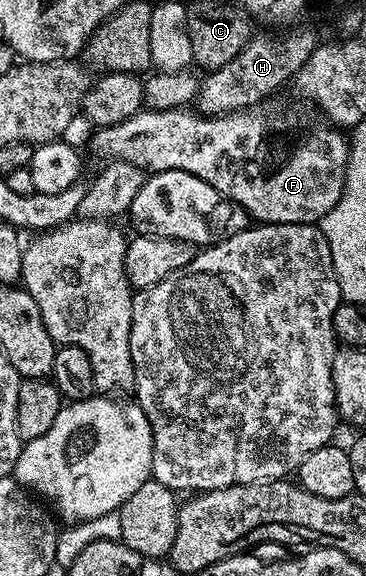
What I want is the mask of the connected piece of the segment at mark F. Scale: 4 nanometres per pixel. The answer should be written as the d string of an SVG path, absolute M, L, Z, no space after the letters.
M171 108L165 112L135 112L126 122L93 131L96 133L92 136L92 148L104 158L125 160L149 173L182 170L194 174L202 178L202 182L214 186L214 190L221 192L233 205L240 207L241 204L253 216L253 221L262 224L316 224L334 208L344 192L349 141L345 133L331 123L315 120L304 112L276 112L271 116L261 110L241 110L222 116L205 116L188 111L192 110Z

